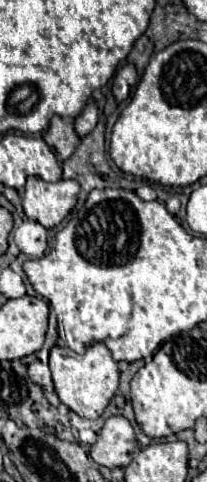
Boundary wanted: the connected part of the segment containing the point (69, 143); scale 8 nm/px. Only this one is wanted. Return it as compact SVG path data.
M61 117L51 119L51 125L49 125L47 133L43 135L43 139L55 151L55 157L61 163L71 157L71 153L77 149L79 141L81 141L73 129L73 121L61 119Z

